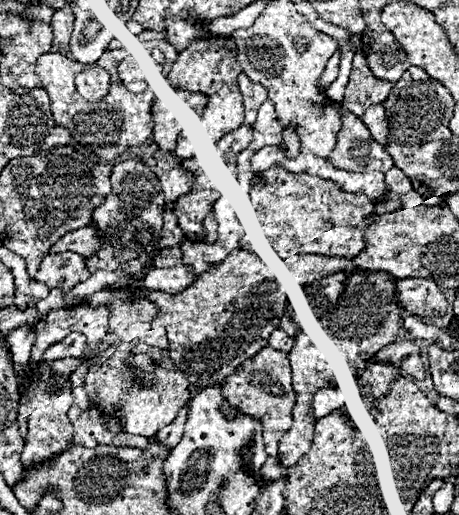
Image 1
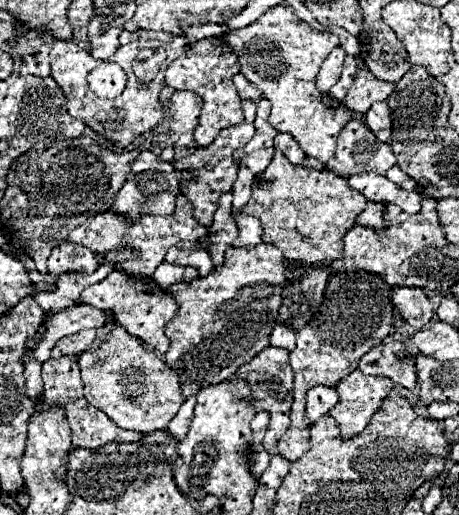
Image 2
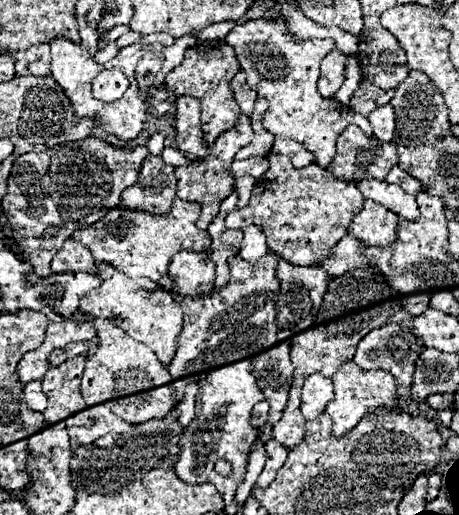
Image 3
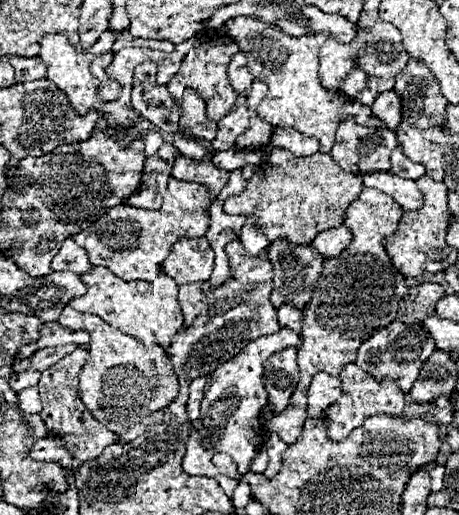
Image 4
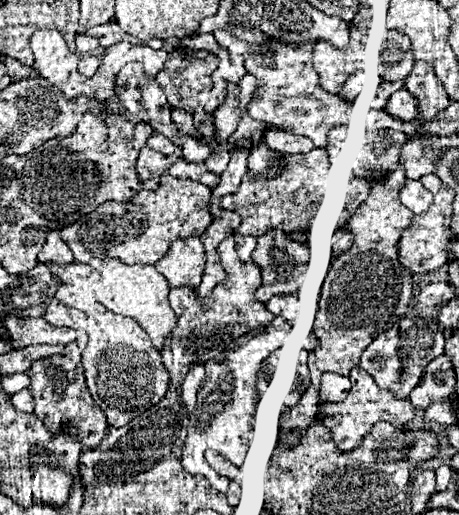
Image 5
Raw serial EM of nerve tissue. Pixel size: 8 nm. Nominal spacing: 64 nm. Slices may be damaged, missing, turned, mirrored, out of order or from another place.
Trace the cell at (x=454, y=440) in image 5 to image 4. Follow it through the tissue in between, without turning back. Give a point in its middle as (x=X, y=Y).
(x=457, y=439)

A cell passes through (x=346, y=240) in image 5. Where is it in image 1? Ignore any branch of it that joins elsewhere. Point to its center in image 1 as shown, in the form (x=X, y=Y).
(x=417, y=242)

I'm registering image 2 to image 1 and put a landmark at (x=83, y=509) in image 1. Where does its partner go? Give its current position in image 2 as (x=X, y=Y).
(x=82, y=509)

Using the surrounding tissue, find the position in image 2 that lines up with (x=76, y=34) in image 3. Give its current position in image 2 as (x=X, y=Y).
(x=75, y=31)

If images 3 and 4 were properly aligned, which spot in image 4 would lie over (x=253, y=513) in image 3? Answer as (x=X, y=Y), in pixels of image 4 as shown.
(x=256, y=511)

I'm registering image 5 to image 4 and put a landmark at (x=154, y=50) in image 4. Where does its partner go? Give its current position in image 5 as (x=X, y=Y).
(x=141, y=47)

